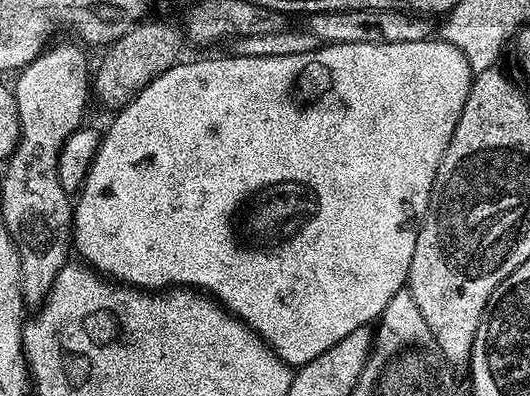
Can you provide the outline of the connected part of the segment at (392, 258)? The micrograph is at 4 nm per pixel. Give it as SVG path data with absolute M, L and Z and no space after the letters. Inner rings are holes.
M429 39L418 43L338 43L337 45L321 44L315 53L302 55L278 55L277 57L208 57L205 61L181 60L170 66L162 75L155 77L138 96L119 110L120 113L108 125L108 130L103 130L100 146L92 160L92 166L84 180L84 185L74 197L72 211L72 239L71 244L80 252L79 260L87 263L97 273L117 283L132 286L133 289L145 291L163 291L173 287L191 287L197 291L203 291L219 301L225 309L234 317L245 321L254 332L271 345L277 355L290 366L301 367L310 363L312 359L318 359L322 351L334 347L338 339L346 339L350 331L361 327L368 327L379 318L384 308L394 299L396 293L405 288L408 280L408 268L410 259L414 259L414 243L418 239L420 224L428 210L428 200L432 197L432 184L438 171L438 163L450 143L450 135L454 135L454 127L458 123L458 115L462 115L462 107L470 95L472 78L474 76L467 62L466 55L456 46L441 39ZM264 241L288 241L285 245L264 245Z

